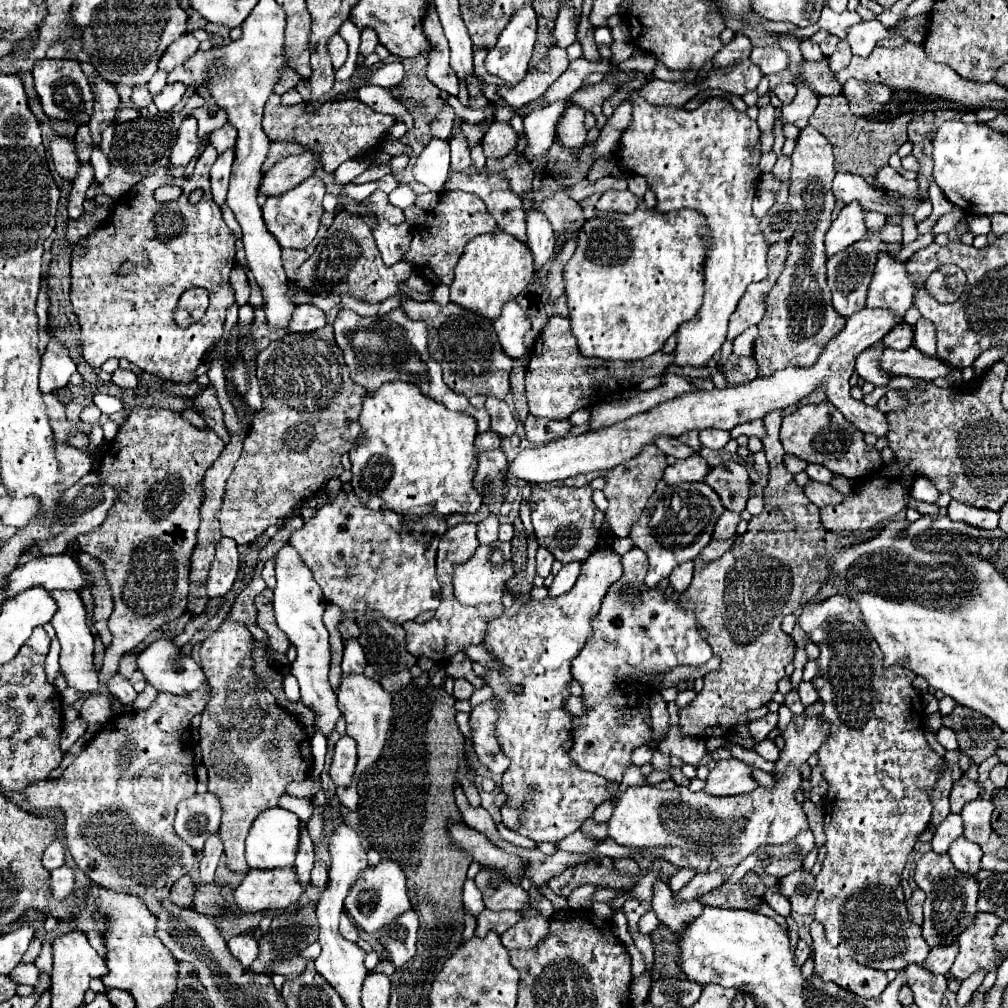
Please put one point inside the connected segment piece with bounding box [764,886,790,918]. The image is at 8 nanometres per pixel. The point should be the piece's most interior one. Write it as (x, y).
(773, 899)

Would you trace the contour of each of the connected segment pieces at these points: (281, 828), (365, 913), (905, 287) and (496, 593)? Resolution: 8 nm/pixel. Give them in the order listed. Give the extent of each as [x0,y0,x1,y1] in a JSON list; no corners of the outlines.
[[246,808,298,868],[344,860,410,938],[868,252,914,318],[454,540,514,606]]

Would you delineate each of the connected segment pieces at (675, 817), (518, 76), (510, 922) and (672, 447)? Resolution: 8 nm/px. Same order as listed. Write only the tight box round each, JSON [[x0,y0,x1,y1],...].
[[608,716,830,868],[486,6,536,88],[476,910,520,938],[656,438,694,458]]

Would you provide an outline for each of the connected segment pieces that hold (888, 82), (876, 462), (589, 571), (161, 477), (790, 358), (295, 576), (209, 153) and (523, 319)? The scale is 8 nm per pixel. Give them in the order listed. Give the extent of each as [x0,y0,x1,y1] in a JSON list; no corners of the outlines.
[[836,42,1006,110],[780,402,882,478],[484,550,624,842],[76,406,224,724],[754,126,844,376],[274,544,340,738],[72,144,236,382],[494,302,530,358]]

